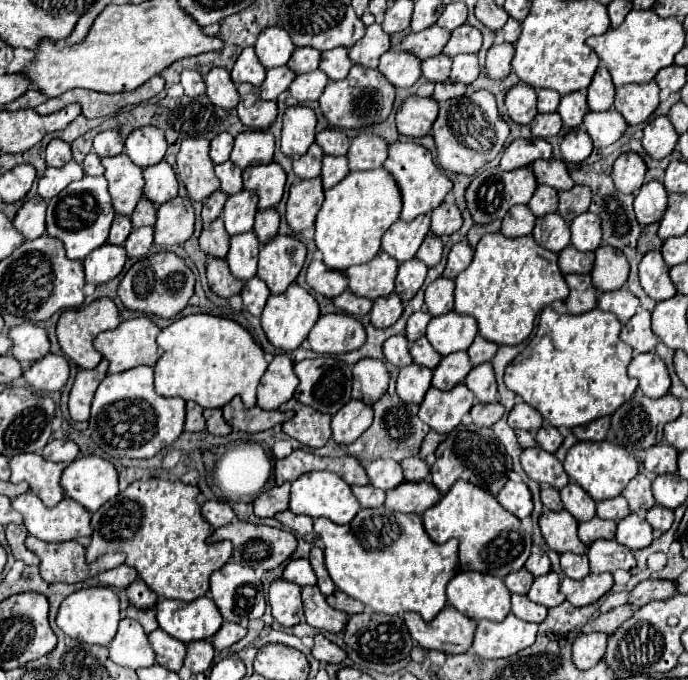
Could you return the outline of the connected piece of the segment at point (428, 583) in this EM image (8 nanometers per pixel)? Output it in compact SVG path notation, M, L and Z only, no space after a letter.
M386 507L376 509L360 509L358 515L346 523L336 525L328 519L314 519L314 531L324 541L324 563L326 569L336 583L336 587L350 595L352 599L362 601L370 611L384 613L384 615L396 615L406 611L420 613L426 621L432 621L442 607L446 605L446 583L456 575L458 571L458 541L450 539L446 543L434 543L428 533L424 531L422 519L418 515L406 515L398 511L390 511Z

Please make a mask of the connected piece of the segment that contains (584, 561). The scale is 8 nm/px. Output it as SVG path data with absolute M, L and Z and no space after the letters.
M562 553L560 555L560 567L562 573L570 579L582 579L590 573L588 557L586 555L574 555L574 553Z

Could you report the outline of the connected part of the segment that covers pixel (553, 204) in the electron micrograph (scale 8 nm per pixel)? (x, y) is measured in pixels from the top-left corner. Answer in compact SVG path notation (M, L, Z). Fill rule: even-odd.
M540 185L536 189L536 193L532 195L528 207L534 213L534 217L542 217L542 215L554 213L558 209L558 191L554 191L554 189L546 187L546 185Z

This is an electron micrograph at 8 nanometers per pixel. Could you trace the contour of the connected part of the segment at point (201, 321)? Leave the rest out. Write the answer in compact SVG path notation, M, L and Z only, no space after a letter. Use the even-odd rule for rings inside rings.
M204 313L186 315L160 331L158 345L164 351L154 369L154 387L160 395L178 395L184 401L206 399L196 401L204 409L222 407L234 395L240 395L248 409L256 405L256 387L268 363L252 335L236 321Z

